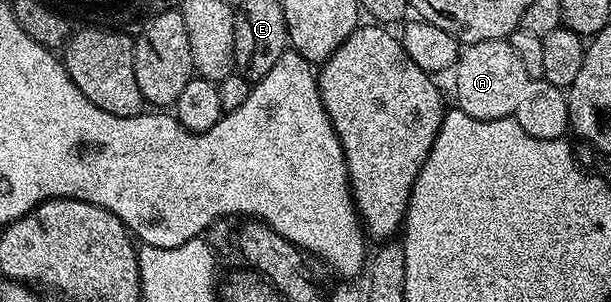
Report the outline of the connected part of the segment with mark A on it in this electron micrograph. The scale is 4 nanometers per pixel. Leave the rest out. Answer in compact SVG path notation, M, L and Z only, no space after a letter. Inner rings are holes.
M508 39L468 43L455 64L457 84L453 93L456 107L477 120L513 117L534 139L563 138L569 130L567 98L564 91L542 77L530 78L520 54Z

